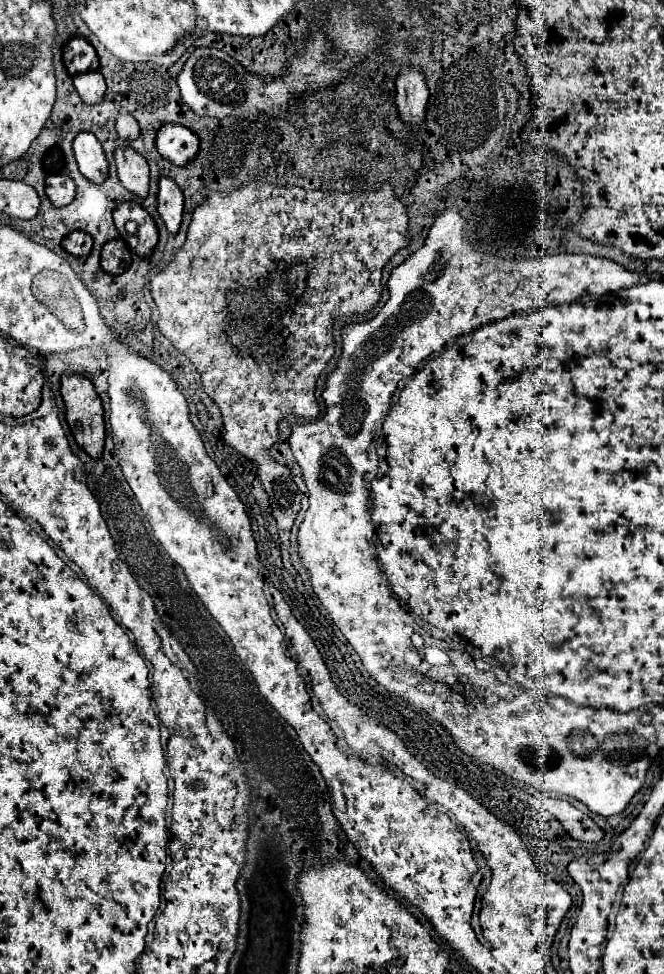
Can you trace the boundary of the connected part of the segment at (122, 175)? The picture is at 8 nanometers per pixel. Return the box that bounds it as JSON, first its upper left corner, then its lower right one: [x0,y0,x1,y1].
[114,147,148,197]

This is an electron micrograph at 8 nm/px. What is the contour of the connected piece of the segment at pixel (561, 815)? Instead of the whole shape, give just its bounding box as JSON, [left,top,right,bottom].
[544,799,604,843]

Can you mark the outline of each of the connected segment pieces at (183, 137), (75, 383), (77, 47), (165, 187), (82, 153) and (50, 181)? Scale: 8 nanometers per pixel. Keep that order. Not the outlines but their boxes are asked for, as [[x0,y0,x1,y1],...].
[[156,123,198,165],[60,375,104,457],[64,35,98,75],[158,175,184,233],[72,133,108,183],[46,175,76,207]]

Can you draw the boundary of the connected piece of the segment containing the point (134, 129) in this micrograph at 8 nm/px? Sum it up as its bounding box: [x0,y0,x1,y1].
[116,113,140,141]

